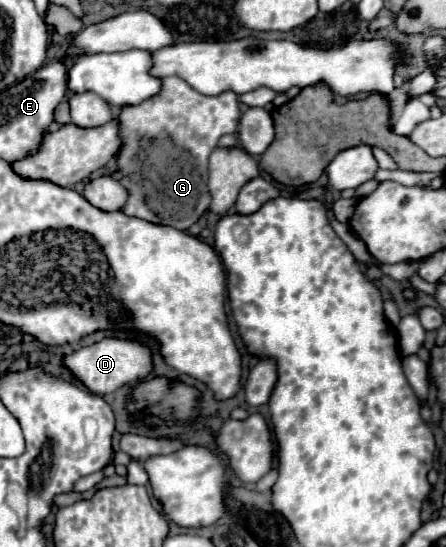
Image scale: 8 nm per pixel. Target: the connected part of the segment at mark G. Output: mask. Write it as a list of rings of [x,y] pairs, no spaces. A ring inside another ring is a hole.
[[[171,76],[163,78],[161,96],[153,100],[145,100],[145,104],[123,106],[117,126],[121,138],[121,150],[117,154],[119,182],[127,190],[129,198],[121,208],[123,214],[147,220],[151,224],[173,226],[177,230],[187,230],[195,224],[201,214],[209,208],[211,196],[207,190],[207,158],[211,150],[217,146],[219,138],[229,132],[237,132],[239,124],[239,100],[235,92],[223,92],[219,96],[205,96],[193,90],[185,80]]]

